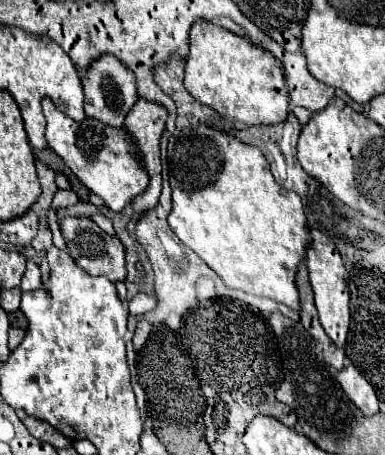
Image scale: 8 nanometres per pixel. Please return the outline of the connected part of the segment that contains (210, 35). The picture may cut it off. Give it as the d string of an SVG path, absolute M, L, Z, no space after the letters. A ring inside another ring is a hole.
M196 20L190 28L190 54L184 74L186 90L204 106L216 110L222 118L252 124L278 124L288 116L288 88L284 70L270 52L250 44L246 38L212 24Z

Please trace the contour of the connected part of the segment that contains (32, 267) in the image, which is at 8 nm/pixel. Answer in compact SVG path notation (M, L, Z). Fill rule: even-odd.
M28 260L20 288L26 292L26 290L34 290L38 286L40 286L40 268L38 268L38 264L34 260Z

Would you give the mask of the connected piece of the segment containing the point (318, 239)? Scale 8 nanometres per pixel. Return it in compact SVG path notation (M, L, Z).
M312 228L312 246L308 248L308 270L310 270L310 282L312 282L312 290L314 290L314 298L316 298L316 308L318 308L318 316L320 316L320 324L324 326L326 334L332 338L332 342L336 346L342 346L346 342L346 332L348 332L348 324L350 324L350 292L344 280L344 264L342 264L342 256L336 250L336 246L332 244L332 240L328 240L328 236L324 236L320 230Z

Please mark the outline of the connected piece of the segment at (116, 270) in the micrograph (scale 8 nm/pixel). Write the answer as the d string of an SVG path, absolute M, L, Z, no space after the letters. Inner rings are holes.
M68 216L64 220L60 220L60 230L62 230L62 236L66 240L66 248L68 248L68 254L88 272L88 274L98 274L98 276L106 276L108 280L116 282L116 280L126 280L126 268L124 268L124 260L126 260L126 254L124 254L124 244L116 238L116 236L110 236L106 232L102 232L92 218L88 216Z

